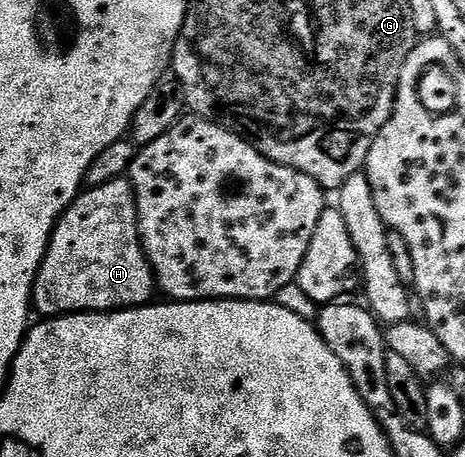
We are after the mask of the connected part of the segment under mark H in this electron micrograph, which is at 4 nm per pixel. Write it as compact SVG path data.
M129 179L113 180L104 186L87 187L58 220L50 245L34 283L32 308L39 317L70 316L73 312L117 312L149 305L156 296L154 272L142 249L138 232L138 203Z

